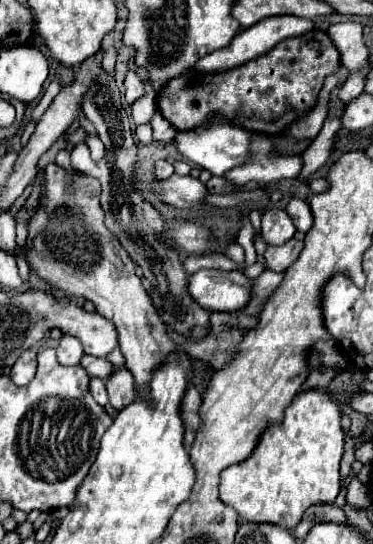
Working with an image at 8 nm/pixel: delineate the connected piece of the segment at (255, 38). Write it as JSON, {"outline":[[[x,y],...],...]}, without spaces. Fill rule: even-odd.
{"outline":[[[271,16],[269,20],[261,20],[261,24],[255,24],[253,28],[245,28],[241,30],[231,46],[219,50],[219,52],[213,52],[213,54],[207,54],[205,58],[201,58],[197,64],[195,64],[195,70],[199,72],[219,72],[219,70],[227,70],[227,68],[235,68],[235,66],[241,66],[265,52],[269,52],[275,44],[279,44],[281,40],[287,40],[287,38],[293,38],[293,36],[301,36],[309,30],[313,30],[315,22],[313,20],[305,20],[305,18],[297,18],[297,16]]]}

